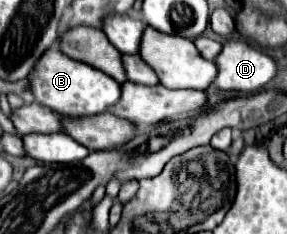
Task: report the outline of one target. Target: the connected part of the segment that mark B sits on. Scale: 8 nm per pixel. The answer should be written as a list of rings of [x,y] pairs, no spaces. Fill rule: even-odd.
[[[59,48],[45,50],[43,58],[39,58],[39,62],[35,64],[35,70],[31,70],[31,74],[27,76],[27,82],[31,82],[31,92],[35,96],[35,102],[63,116],[101,114],[109,106],[113,106],[121,96],[121,88],[111,76],[99,72],[89,64],[67,58]]]

